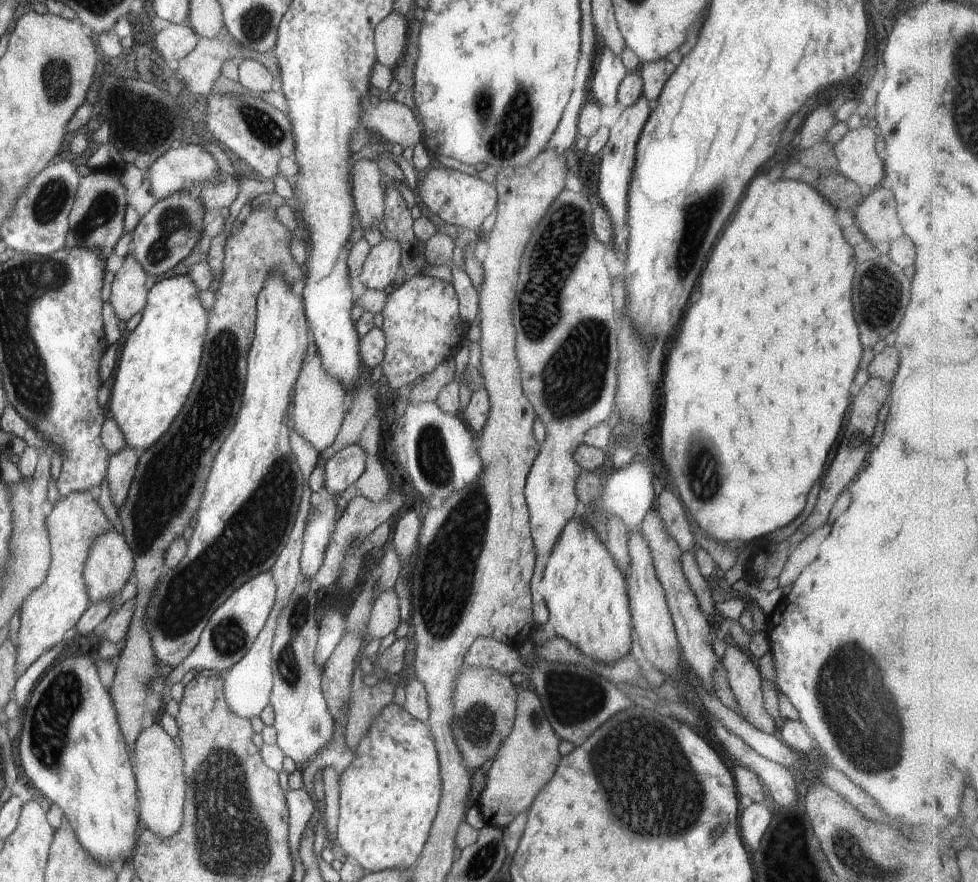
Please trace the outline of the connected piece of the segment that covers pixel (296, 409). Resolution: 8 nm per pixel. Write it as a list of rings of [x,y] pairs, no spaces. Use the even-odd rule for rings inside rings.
[[[312,355],[304,363],[293,386],[290,426],[306,441],[310,441],[320,454],[335,441],[345,419],[347,401],[348,390],[324,370],[319,355]]]

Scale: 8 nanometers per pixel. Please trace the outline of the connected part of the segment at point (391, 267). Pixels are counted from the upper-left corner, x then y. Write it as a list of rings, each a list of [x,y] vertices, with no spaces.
[[[382,239],[368,253],[363,264],[360,282],[367,289],[384,291],[387,286],[394,283],[396,272],[401,266],[402,248],[394,239]]]

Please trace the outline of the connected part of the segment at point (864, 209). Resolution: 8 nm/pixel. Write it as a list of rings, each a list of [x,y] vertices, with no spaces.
[[[882,186],[871,190],[854,211],[865,238],[876,246],[886,246],[904,234],[896,216],[894,194]]]

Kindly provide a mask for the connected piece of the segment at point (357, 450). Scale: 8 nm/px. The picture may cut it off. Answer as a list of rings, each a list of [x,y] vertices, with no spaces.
[[[357,443],[333,454],[324,464],[324,489],[335,496],[352,486],[364,472],[366,457],[367,452]]]

